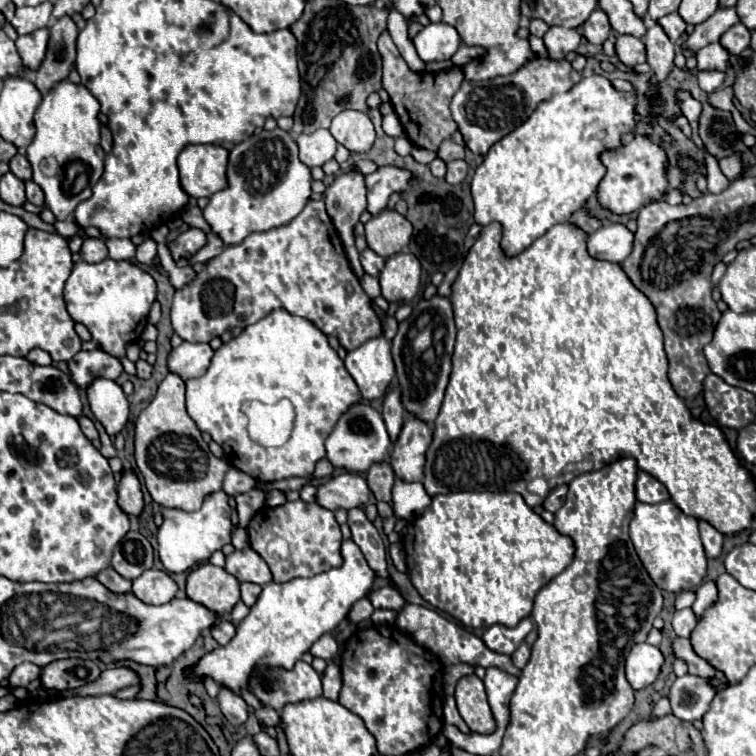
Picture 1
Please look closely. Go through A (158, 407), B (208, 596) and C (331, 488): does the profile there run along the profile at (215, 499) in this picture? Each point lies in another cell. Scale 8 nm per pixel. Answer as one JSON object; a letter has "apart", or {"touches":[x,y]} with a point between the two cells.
{"A":{"touches":[192,510]},"B":{"touches":[197,566]},"C":"apart"}

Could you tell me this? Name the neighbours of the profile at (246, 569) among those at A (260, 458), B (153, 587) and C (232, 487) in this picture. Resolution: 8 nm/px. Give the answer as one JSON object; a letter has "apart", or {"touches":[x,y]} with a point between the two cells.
{"A":"apart","B":"apart","C":"apart"}

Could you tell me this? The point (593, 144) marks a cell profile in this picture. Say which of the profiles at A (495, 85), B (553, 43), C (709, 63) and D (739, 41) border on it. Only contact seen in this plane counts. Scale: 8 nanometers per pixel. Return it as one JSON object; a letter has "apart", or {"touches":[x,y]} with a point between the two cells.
{"A":{"touches":[530,115]},"B":"apart","C":"apart","D":"apart"}

